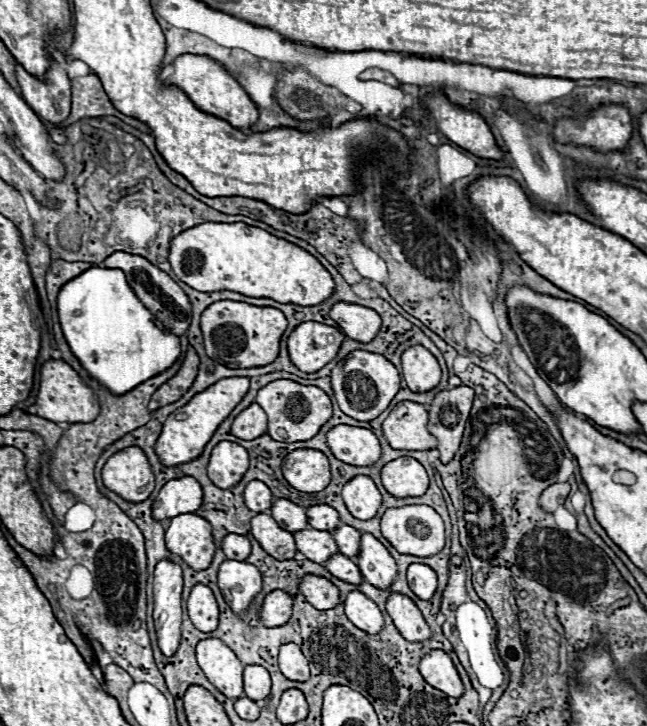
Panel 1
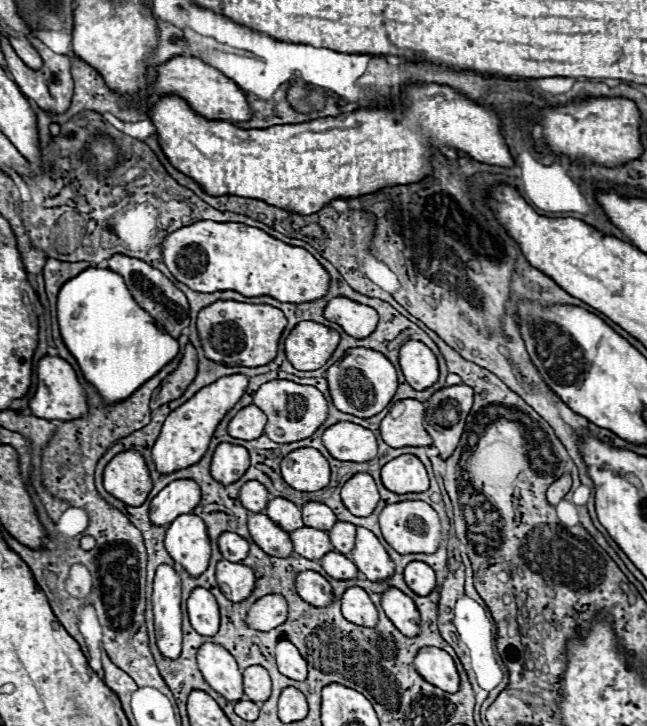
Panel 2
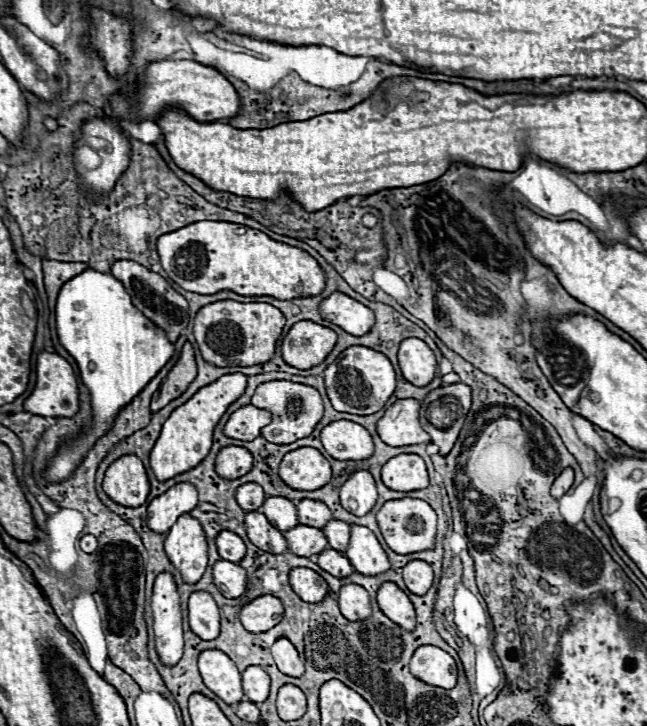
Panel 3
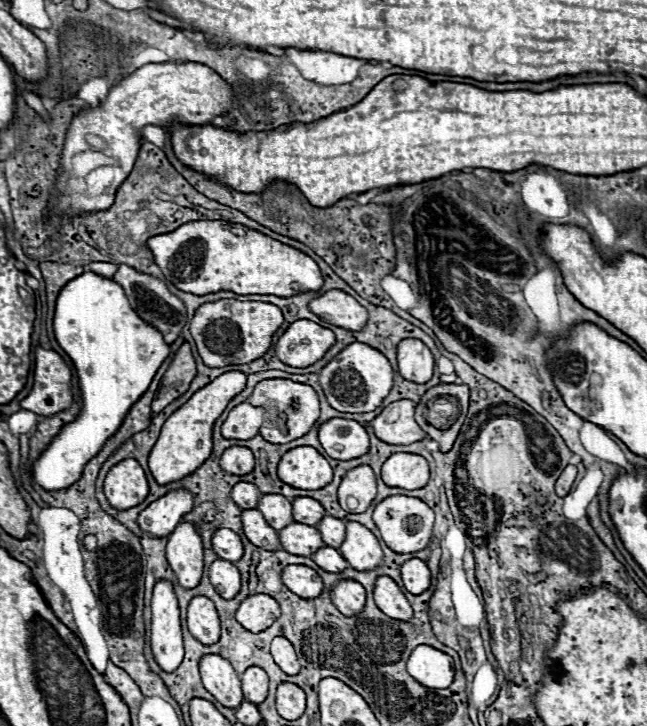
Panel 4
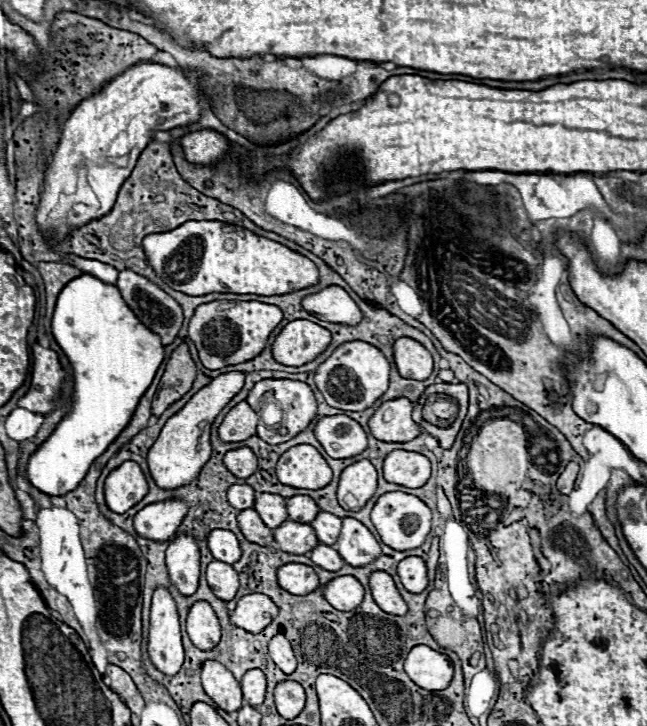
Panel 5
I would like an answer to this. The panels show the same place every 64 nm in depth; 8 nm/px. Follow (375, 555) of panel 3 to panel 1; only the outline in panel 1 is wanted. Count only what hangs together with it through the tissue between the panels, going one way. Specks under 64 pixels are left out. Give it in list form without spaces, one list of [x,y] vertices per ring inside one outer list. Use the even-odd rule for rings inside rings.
[[[362,532],[360,554],[356,556],[354,562],[358,564],[364,580],[378,588],[392,586],[392,582],[398,574],[394,558],[370,532]]]

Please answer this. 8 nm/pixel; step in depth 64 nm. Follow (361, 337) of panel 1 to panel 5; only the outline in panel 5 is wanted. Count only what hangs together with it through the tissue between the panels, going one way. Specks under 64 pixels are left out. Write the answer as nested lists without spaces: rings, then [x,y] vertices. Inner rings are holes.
[[[340,286],[322,288],[316,294],[310,294],[302,300],[306,312],[314,314],[320,320],[336,322],[336,324],[358,324],[362,320],[362,312],[356,302],[348,296],[348,292]]]

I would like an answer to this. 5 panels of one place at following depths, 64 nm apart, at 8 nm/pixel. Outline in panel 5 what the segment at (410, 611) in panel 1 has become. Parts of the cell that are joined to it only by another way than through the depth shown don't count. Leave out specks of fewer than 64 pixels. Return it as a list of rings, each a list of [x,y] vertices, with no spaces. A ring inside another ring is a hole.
[[[372,572],[370,574],[370,590],[374,596],[374,602],[388,614],[394,616],[404,616],[408,612],[406,602],[402,600],[400,592],[394,586],[394,580],[386,572]]]

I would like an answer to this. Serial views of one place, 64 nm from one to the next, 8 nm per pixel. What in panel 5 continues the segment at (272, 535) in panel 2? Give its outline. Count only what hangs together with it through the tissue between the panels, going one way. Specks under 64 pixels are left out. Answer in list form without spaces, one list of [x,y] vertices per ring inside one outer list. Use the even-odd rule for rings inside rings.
[[[254,508],[242,510],[238,514],[238,526],[240,526],[242,534],[246,536],[246,540],[252,540],[254,544],[260,544],[260,546],[272,546],[274,544],[272,530],[260,520],[260,516]]]

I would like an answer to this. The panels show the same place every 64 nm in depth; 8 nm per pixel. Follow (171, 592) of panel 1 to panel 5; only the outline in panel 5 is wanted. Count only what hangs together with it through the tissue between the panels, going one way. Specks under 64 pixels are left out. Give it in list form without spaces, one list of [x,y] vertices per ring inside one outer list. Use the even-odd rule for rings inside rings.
[[[156,588],[152,596],[148,656],[152,664],[166,676],[174,676],[184,664],[178,612],[166,588]]]

